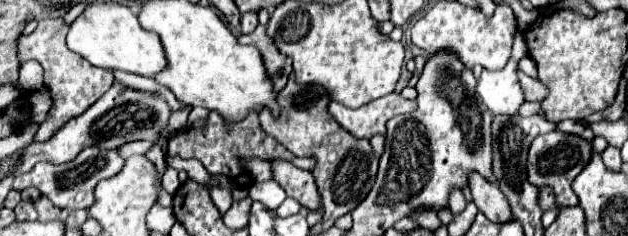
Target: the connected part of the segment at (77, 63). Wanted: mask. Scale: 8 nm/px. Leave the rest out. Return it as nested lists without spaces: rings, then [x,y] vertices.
[[[57,18],[57,20],[41,20],[31,34],[19,36],[17,40],[19,62],[31,60],[31,58],[37,60],[45,70],[45,84],[49,86],[51,96],[53,96],[53,112],[49,114],[49,120],[45,120],[45,124],[39,126],[35,134],[37,142],[49,140],[69,118],[85,112],[97,98],[101,98],[111,88],[115,80],[109,70],[97,68],[89,64],[85,58],[67,50],[65,36],[67,36],[67,26],[63,24],[61,18]]]

